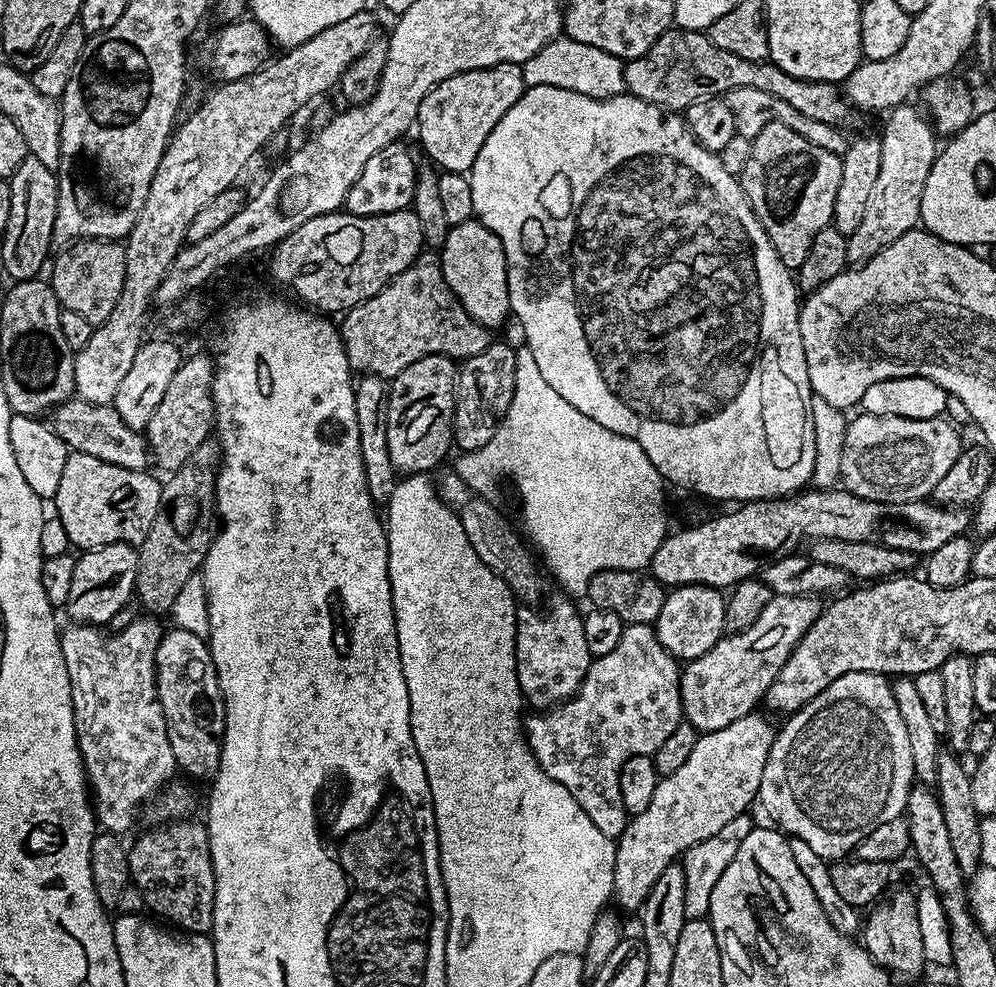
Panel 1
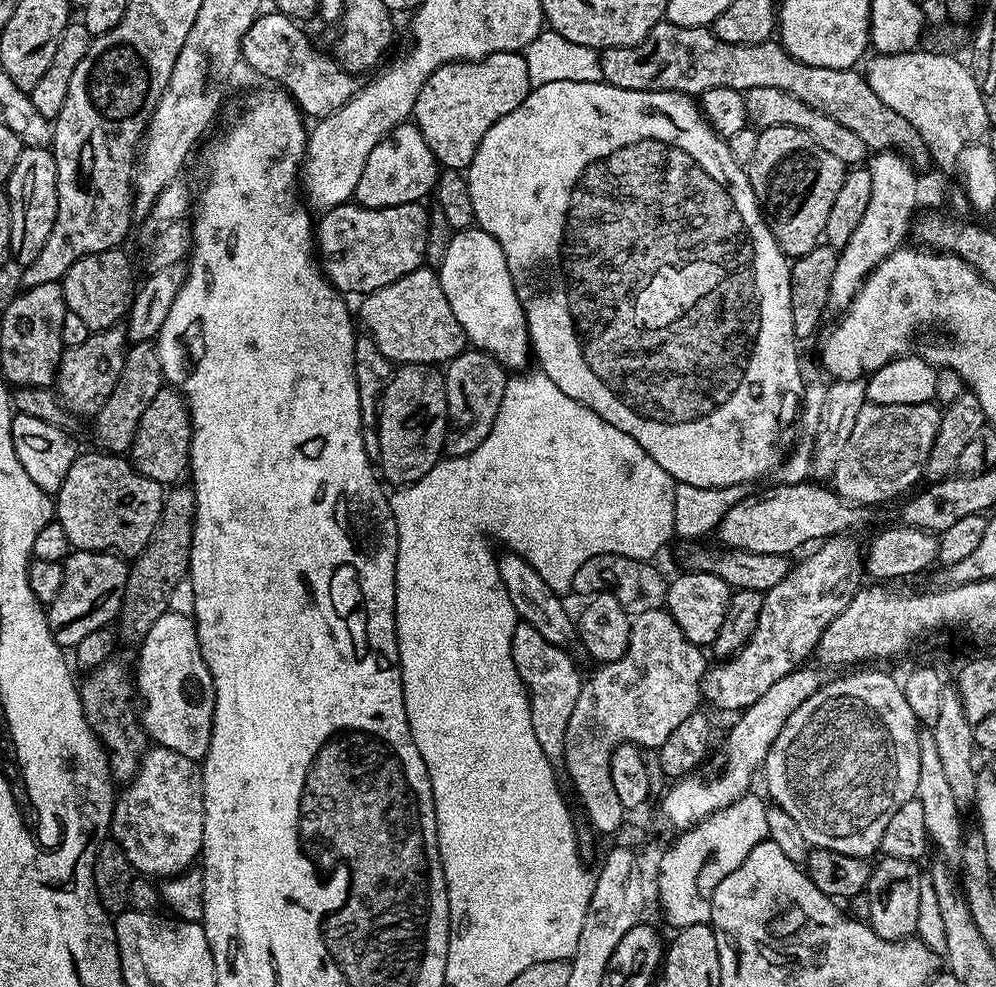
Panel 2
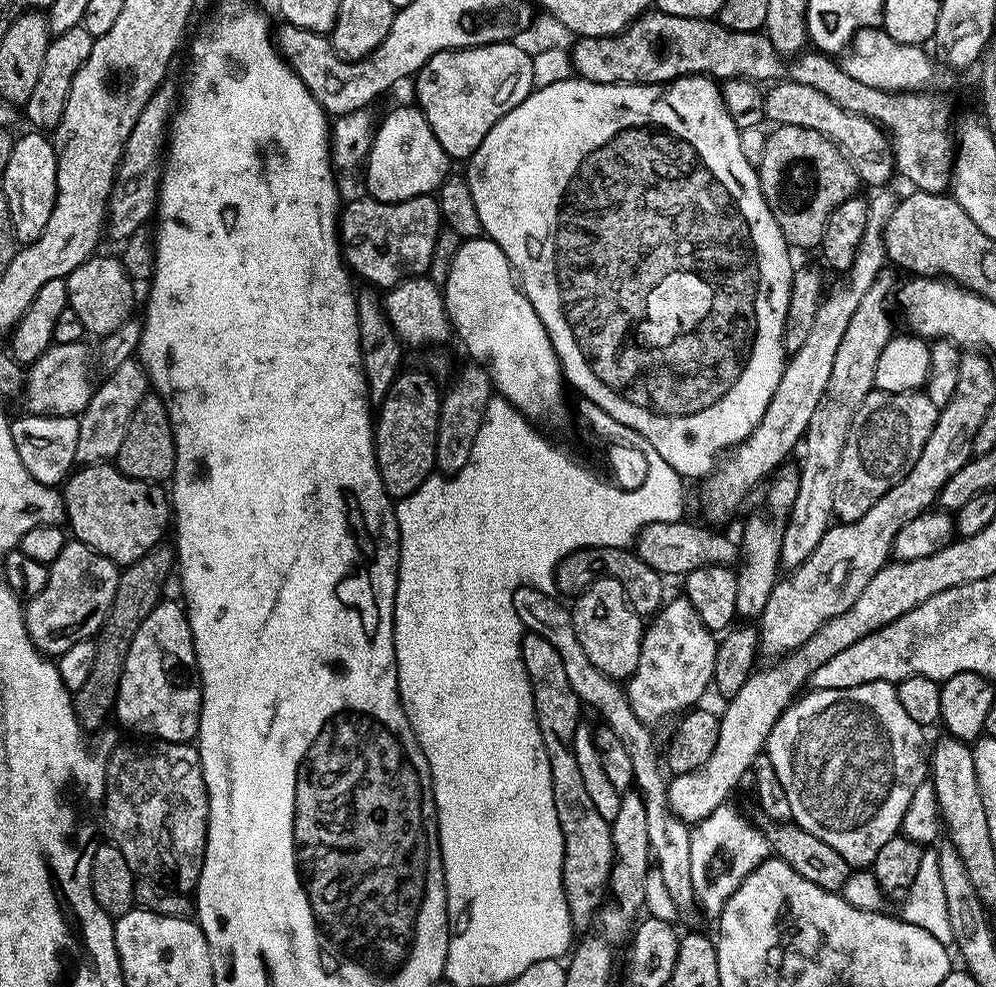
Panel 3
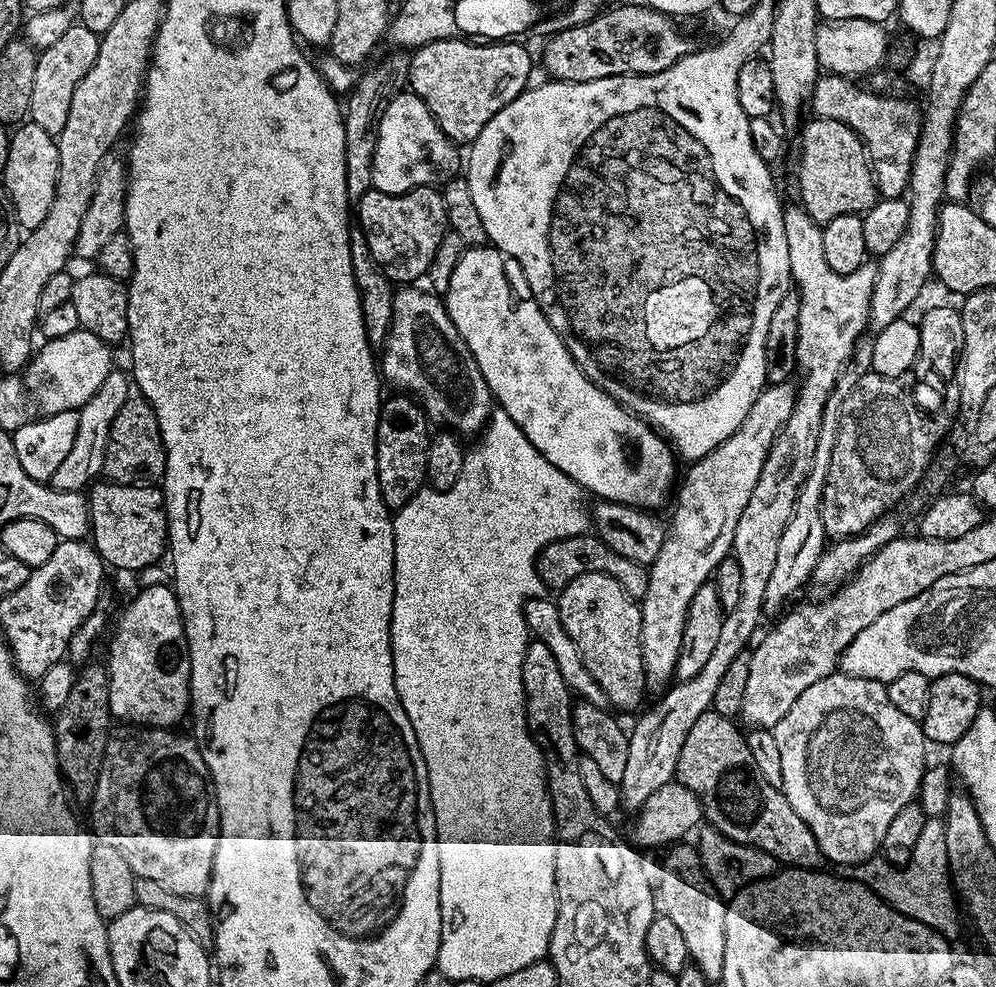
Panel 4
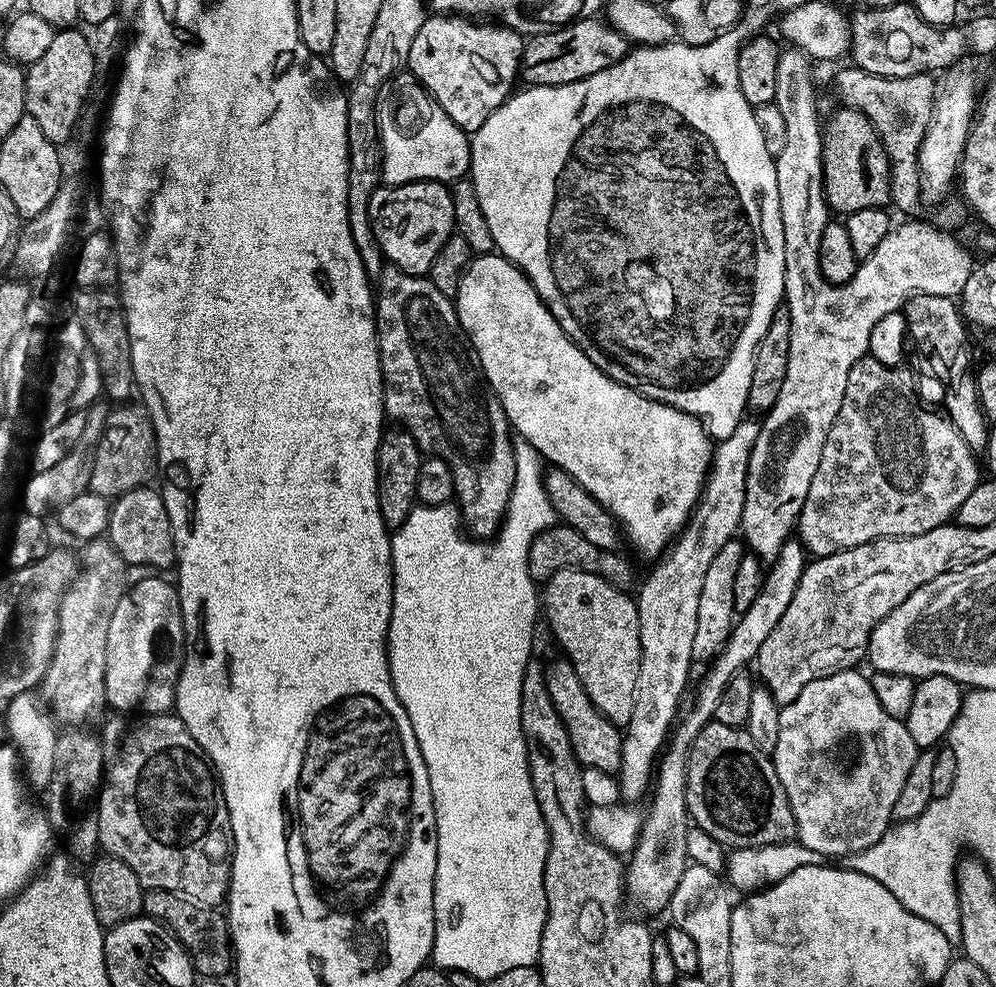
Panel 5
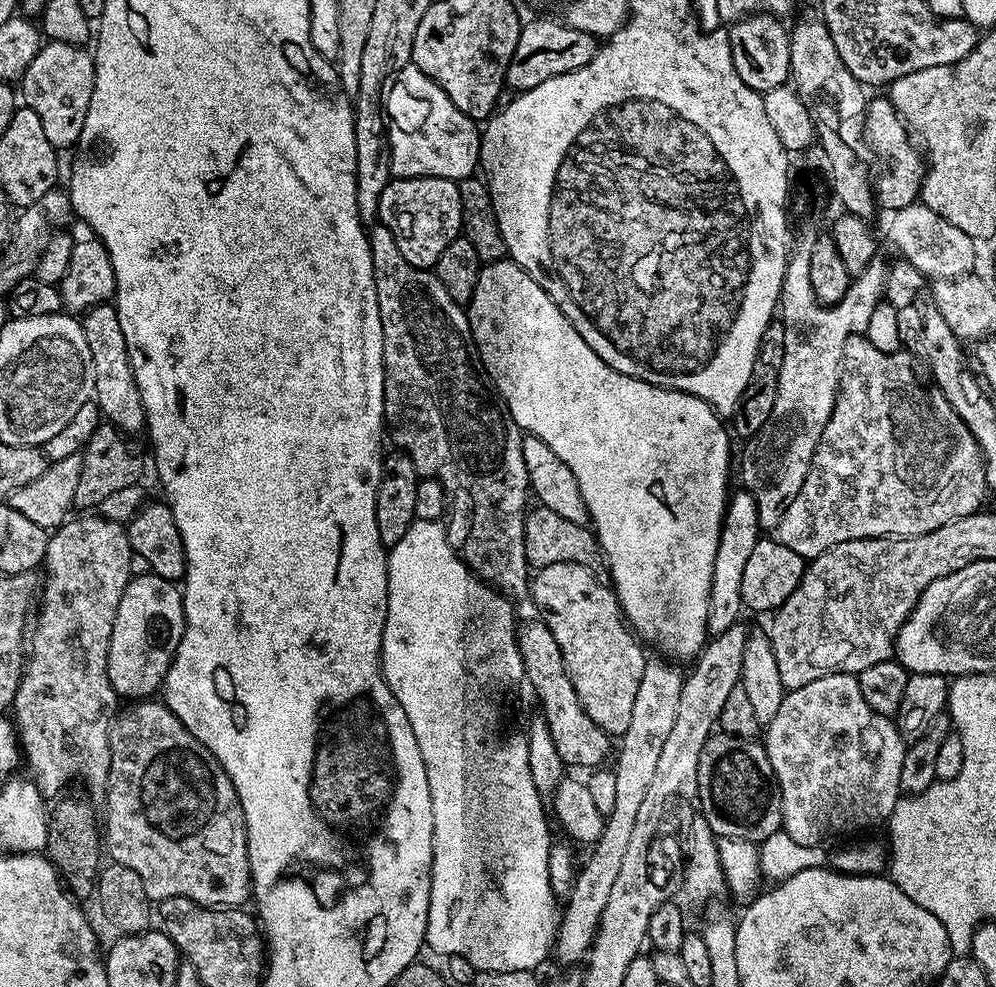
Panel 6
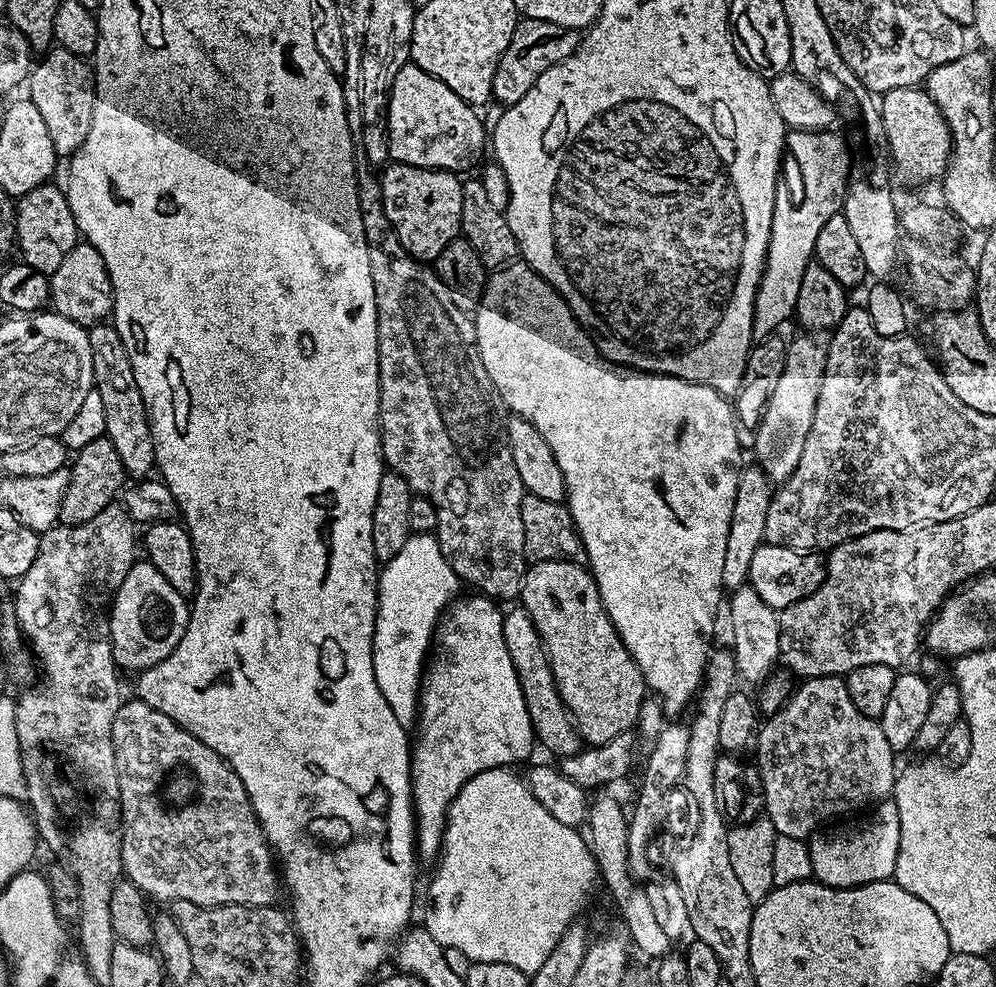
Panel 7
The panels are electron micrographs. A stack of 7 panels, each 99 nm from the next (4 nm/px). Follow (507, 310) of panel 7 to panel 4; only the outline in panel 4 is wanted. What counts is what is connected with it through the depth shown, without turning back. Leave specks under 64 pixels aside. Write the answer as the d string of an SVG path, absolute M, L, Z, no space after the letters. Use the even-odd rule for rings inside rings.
M469 247L462 254L458 266L454 266L446 293L450 318L474 354L495 403L506 414L510 414L512 421L519 426L536 451L542 453L552 467L566 474L571 483L583 488L585 493L592 495L593 492L593 497L630 504L634 508L660 510L656 508L662 507L667 500L669 503L678 480L673 445L647 420L629 412L613 396L603 392L593 380L586 378L535 300L516 300L512 284L504 273L504 263L505 257L495 247ZM628 447L636 451L633 464L628 457Z

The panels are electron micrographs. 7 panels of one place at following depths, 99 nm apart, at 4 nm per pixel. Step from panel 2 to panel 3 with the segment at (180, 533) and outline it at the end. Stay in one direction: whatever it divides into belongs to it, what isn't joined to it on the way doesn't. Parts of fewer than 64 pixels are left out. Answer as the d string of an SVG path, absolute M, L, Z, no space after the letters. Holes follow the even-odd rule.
M164 542L157 544L142 558L138 558L138 562L127 565L121 571L118 590L114 590L114 602L110 606L110 614L104 619L104 624L94 637L96 644L94 664L86 682L72 697L74 714L86 730L102 727L104 719L113 715L122 670L126 666L126 654L130 654L134 634L138 634L138 626L142 626L146 614L150 614L150 610L154 610L154 606L160 603L166 578L173 575L174 565L178 560L175 551L166 545Z

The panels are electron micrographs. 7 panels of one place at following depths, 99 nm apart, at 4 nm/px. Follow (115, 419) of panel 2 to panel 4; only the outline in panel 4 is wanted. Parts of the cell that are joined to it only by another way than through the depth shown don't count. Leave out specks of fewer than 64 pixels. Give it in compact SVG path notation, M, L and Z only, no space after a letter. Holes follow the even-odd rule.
M113 370L106 378L106 382L102 382L102 386L98 386L98 390L94 390L92 397L78 410L80 421L78 434L74 438L74 447L59 464L58 470L54 470L50 481L51 487L57 488L60 492L78 492L87 489L101 475L110 438L110 426L114 418L118 418L118 410L122 410L122 406L128 401L130 395L128 384L130 388L130 376L127 371Z

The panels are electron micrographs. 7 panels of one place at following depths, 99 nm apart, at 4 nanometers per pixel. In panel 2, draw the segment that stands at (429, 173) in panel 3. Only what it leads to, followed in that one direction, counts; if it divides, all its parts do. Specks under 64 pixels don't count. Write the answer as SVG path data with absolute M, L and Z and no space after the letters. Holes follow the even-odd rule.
M405 122L370 150L366 170L362 170L362 178L358 178L354 200L363 208L414 204L423 201L423 196L433 195L437 175L438 165L430 146L426 146L426 138L422 138L422 130L415 123Z

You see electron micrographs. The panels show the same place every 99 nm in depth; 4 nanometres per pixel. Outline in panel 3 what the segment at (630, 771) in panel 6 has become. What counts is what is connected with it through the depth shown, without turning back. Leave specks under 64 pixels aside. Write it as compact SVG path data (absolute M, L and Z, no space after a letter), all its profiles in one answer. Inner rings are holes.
M876 190L871 193L866 214L866 234L862 234L862 242L858 242L858 254L854 254L854 262L843 277L844 285L833 292L831 289L825 295L818 306L818 314L806 343L787 357L778 390L774 390L774 398L770 398L770 406L766 406L762 422L758 422L756 429L717 463L711 474L703 477L699 485L700 508L710 519L730 519L736 507L743 502L744 495L760 479L763 481L769 474L775 473L791 457L788 455L797 451L803 440L804 432L810 426L810 418L826 390L826 382L830 382L830 370L834 370L834 354L838 354L842 334L846 334L846 326L850 326L854 310L858 310L862 298L866 298L866 290L870 290L881 272L885 271L888 255L884 245L884 227L898 199L897 193L888 191Z

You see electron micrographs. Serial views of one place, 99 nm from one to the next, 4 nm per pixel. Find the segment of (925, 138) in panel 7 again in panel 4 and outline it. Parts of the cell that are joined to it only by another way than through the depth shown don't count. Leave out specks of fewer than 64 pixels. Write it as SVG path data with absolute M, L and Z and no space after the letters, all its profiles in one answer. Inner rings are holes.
M816 116L812 121L801 127L800 132L800 157L796 160L796 188L800 191L799 207L821 226L828 224L830 218L842 214L863 214L869 212L876 205L878 193L876 183L872 177L872 166L868 163L864 151L864 142L860 135L848 124L838 122L834 118Z

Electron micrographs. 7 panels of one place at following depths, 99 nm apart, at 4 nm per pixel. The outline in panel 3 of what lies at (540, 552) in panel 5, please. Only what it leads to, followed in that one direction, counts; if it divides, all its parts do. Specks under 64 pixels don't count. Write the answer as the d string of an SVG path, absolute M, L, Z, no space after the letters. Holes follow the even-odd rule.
M577 548L569 556L562 558L562 562L556 567L555 574L554 588L561 597L579 596L602 576L618 582L630 606L641 618L655 616L666 600L666 595L664 596L665 577L655 572L650 566L646 566L646 562L642 562L642 558L628 548Z

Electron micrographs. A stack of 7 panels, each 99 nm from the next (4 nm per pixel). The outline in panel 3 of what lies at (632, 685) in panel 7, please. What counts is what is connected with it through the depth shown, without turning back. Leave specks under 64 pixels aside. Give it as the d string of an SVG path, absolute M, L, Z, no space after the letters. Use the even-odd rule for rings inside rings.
M602 576L599 580L595 580L587 590L575 597L573 604L576 605L571 605L570 611L574 622L574 634L578 634L578 642L582 645L582 650L586 650L590 662L594 662L594 666L598 666L598 670L602 670L602 674L606 674L611 680L627 681L638 666L638 654L642 648L646 624L630 606L622 586L618 586L618 582Z

